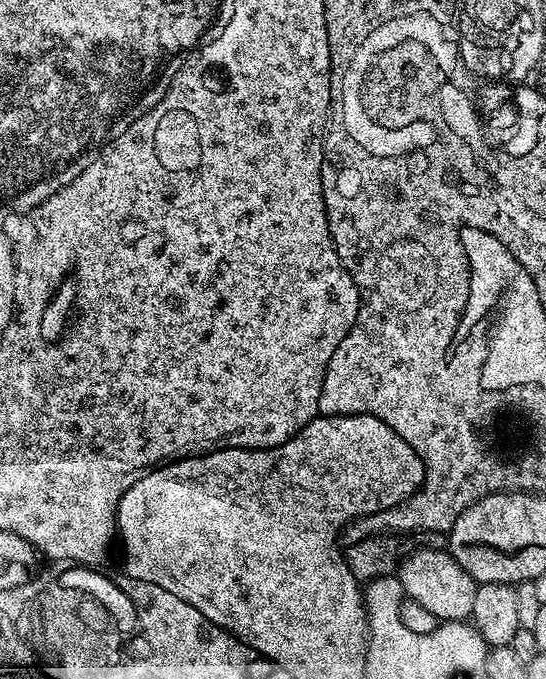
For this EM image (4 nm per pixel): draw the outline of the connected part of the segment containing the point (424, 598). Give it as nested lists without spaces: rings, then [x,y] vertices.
[[[424,548],[421,552],[414,553],[405,564],[403,561],[399,565],[398,579],[402,582],[407,599],[430,610],[437,621],[464,622],[471,617],[478,585],[470,574],[466,574],[466,570],[462,570],[462,566],[458,566],[451,552]]]

